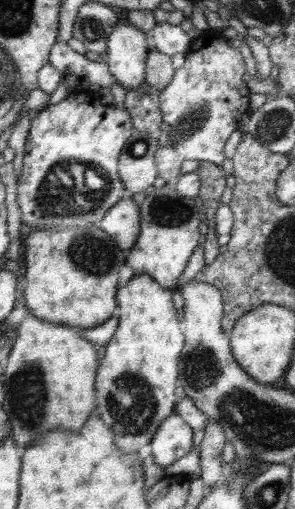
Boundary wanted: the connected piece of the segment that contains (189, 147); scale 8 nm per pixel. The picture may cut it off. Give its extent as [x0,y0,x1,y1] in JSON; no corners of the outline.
[155,29,250,183]

